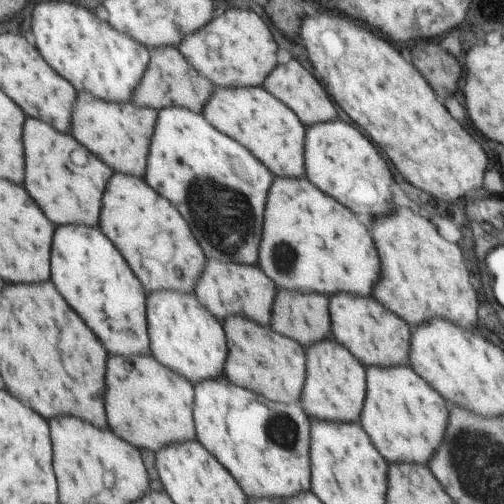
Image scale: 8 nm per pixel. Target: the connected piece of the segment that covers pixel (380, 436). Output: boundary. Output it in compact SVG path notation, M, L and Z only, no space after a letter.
M370 366L366 372L366 398L360 414L359 424L368 434L372 444L387 460L388 464L408 462L428 466L430 458L440 450L446 434L450 404L434 392L434 388L422 380L412 367L392 366L378 368Z

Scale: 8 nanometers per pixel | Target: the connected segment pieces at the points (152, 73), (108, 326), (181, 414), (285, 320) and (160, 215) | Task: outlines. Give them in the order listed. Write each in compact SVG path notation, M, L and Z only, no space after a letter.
M164 46L158 48L150 55L148 68L140 80L140 84L136 86L134 94L132 94L132 102L136 106L148 106L156 112L160 112L162 108L170 108L170 106L178 106L178 108L188 108L192 112L204 113L204 106L210 100L210 96L214 94L215 86L202 76L198 70L194 70L190 66L190 62L182 56L180 48L174 46Z
M66 224L66 226L58 226L54 231L54 276L52 276L54 284L58 284L58 288L62 288L62 292L66 292L66 296L70 296L70 304L74 304L74 308L78 308L78 312L82 312L82 316L86 316L86 320L90 320L90 326L94 328L94 332L98 332L98 336L102 336L102 340L106 340L106 348L110 348L112 354L146 354L150 352L148 344L152 346L152 342L148 342L148 334L146 334L146 294L144 294L144 286L140 284L140 280L136 278L136 274L132 272L132 268L128 266L128 262L124 260L124 256L116 250L116 246L100 232L100 228L90 228L90 226L74 226L74 224Z
M153 353L148 356L112 356L110 354L110 372L106 372L106 412L110 412L110 426L118 436L134 440L136 448L142 448L156 454L166 444L174 442L196 442L196 425L193 419L193 400L195 386L184 376L172 372L160 364Z
M277 290L272 306L272 320L270 326L274 332L296 340L303 349L312 346L314 342L331 338L331 318L329 312L329 298L324 294L304 294L304 292L288 292L288 290Z
M113 172L110 188L106 188L106 208L102 211L102 228L118 240L118 248L130 256L130 264L138 268L138 276L146 280L146 290L170 290L182 294L194 294L198 280L202 278L205 260L200 244L190 232L180 212L145 179Z

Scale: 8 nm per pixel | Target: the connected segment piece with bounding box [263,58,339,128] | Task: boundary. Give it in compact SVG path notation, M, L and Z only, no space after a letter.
M291 58L286 64L276 65L276 68L266 76L263 87L282 104L287 104L305 128L308 128L312 124L322 124L339 118L334 104L328 99L329 94L316 79L298 60Z

